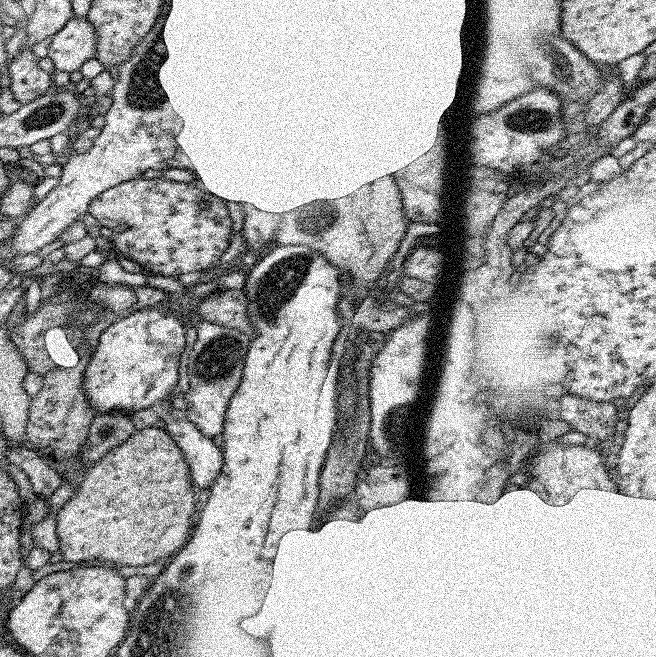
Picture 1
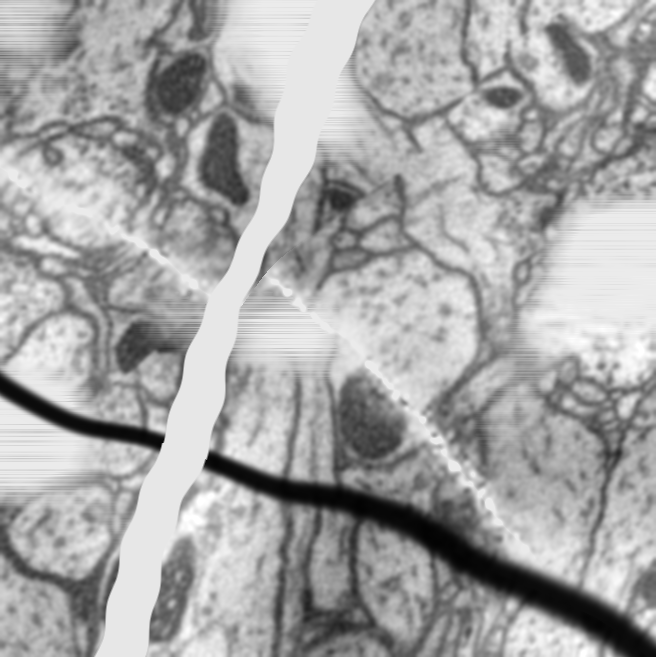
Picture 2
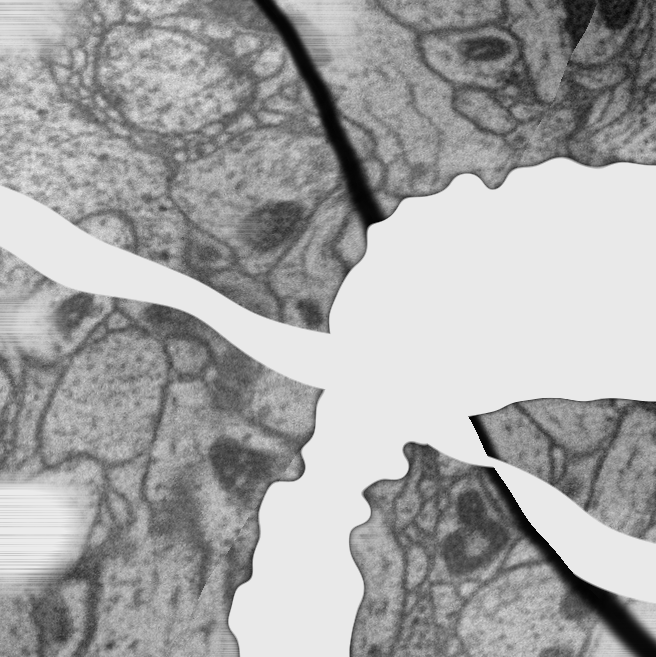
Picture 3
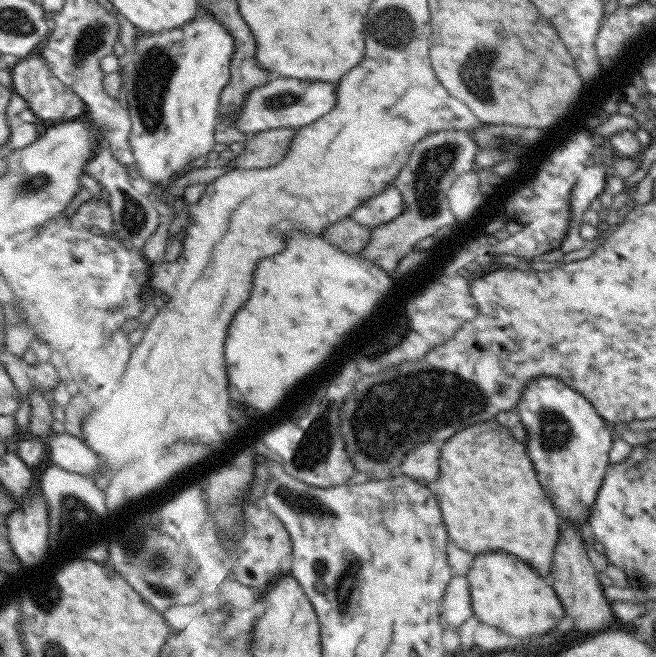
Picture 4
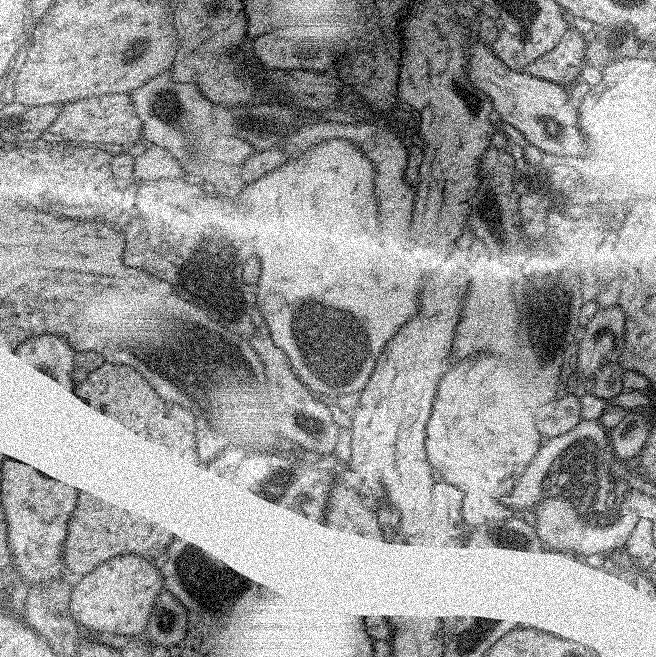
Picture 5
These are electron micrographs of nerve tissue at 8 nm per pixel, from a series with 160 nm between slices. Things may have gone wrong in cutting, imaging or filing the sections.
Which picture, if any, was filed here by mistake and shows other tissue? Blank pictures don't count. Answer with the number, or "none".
none

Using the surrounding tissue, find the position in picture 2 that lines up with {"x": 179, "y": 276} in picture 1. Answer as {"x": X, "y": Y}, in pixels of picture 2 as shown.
{"x": 104, "y": 254}

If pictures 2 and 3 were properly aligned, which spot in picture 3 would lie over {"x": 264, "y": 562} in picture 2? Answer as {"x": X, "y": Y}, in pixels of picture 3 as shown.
{"x": 205, "y": 549}

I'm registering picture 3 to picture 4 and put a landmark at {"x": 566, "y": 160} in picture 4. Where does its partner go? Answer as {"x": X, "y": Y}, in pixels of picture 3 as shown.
{"x": 141, "y": 66}

